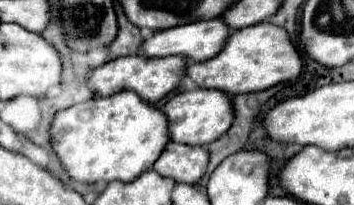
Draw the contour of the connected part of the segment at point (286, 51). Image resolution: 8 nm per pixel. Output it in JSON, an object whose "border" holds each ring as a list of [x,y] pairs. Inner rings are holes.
{"border":[[[260,22],[234,30],[226,40],[222,52],[206,62],[196,62],[186,68],[186,76],[196,82],[198,88],[216,88],[230,94],[262,92],[280,82],[288,82],[302,74],[302,58],[292,46],[288,32],[272,22]]]}

